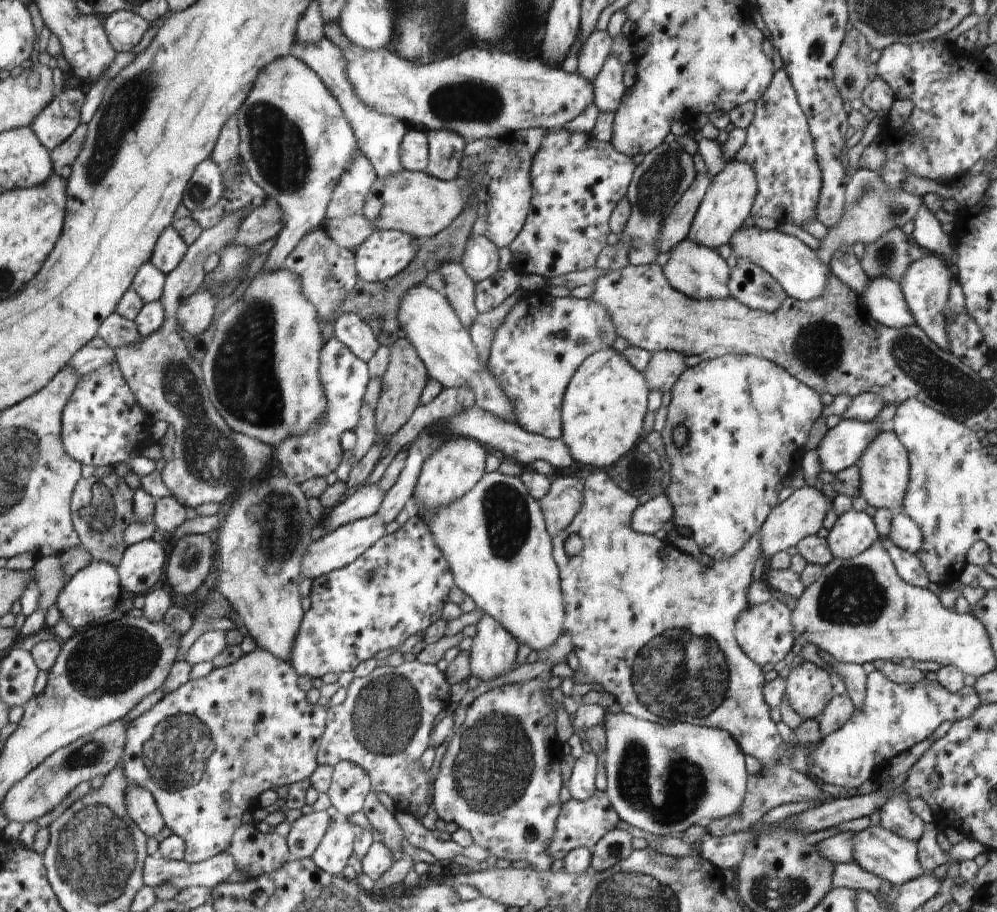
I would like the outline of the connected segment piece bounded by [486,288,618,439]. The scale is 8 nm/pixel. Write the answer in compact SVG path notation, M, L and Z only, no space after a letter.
M542 288L527 294L512 308L507 320L495 333L486 364L514 402L519 427L528 433L558 439L562 437L563 399L574 372L588 356L609 349L614 342L618 342L618 334L604 306L589 299L554 298Z

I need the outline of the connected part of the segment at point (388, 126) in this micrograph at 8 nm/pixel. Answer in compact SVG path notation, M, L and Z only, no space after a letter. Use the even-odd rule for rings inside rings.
M323 37L316 45L300 45L297 40L291 49L291 54L306 63L312 70L316 71L325 82L325 86L337 98L341 110L346 114L355 135L361 154L373 164L374 171L379 180L385 180L393 175L398 175L403 168L401 162L401 143L408 134L408 126L394 115L384 115L380 111L364 102L355 91L347 75L349 62L343 55L342 50L333 44L328 38Z

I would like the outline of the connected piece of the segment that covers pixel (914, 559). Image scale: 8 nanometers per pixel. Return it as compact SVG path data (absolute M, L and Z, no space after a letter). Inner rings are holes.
M891 539L885 542L886 551L889 552L900 576L906 583L916 587L927 587L931 582L925 567L917 555L900 549Z

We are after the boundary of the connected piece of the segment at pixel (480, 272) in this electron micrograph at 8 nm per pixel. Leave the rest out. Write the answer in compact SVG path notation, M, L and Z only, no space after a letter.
M470 236L460 260L474 283L480 283L499 272L499 249L484 236Z

